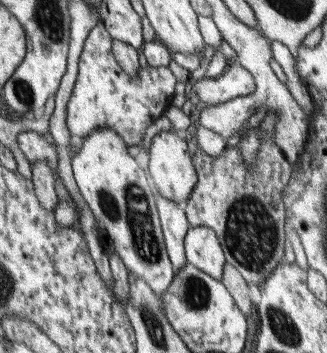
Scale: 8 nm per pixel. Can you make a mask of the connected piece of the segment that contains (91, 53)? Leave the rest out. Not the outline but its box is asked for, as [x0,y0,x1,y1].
[67,23,176,145]

